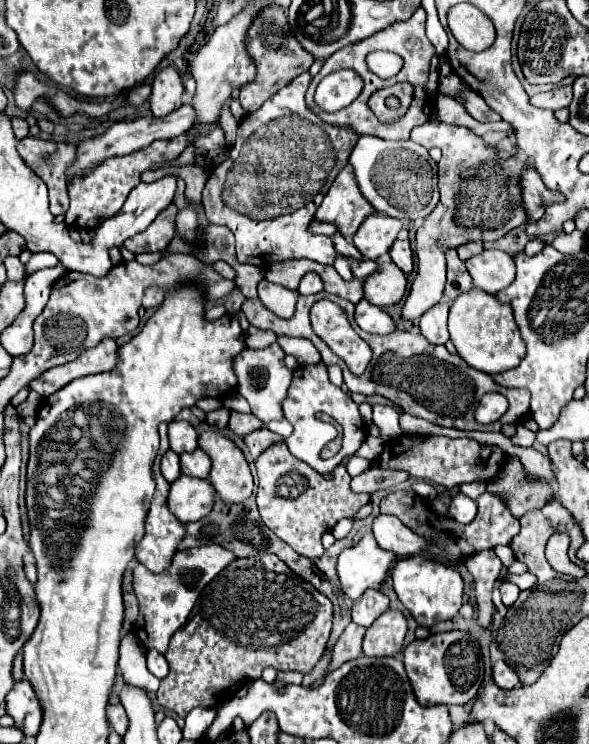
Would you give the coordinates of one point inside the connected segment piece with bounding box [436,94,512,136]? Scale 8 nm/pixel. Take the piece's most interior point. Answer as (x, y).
(453, 112)

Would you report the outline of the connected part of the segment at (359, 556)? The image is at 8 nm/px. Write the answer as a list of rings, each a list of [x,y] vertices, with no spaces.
[[[366,532],[356,546],[344,550],[338,556],[338,576],[342,590],[352,600],[356,600],[368,588],[378,588],[388,576],[394,560],[396,554],[384,552],[384,548],[376,544],[372,532]]]

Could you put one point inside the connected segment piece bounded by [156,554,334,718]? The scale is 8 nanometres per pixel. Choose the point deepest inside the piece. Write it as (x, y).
(256, 614)

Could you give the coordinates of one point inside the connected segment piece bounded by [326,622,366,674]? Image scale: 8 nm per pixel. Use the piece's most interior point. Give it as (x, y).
(349, 645)

